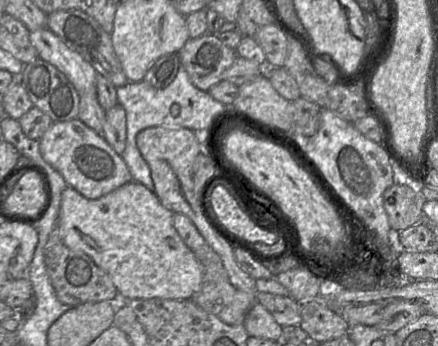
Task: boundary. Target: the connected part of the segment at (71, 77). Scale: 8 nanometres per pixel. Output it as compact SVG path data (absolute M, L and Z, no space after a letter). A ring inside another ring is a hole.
M48 28L30 31L29 39L38 57L60 70L79 95L96 96L98 73L90 63L70 49Z

